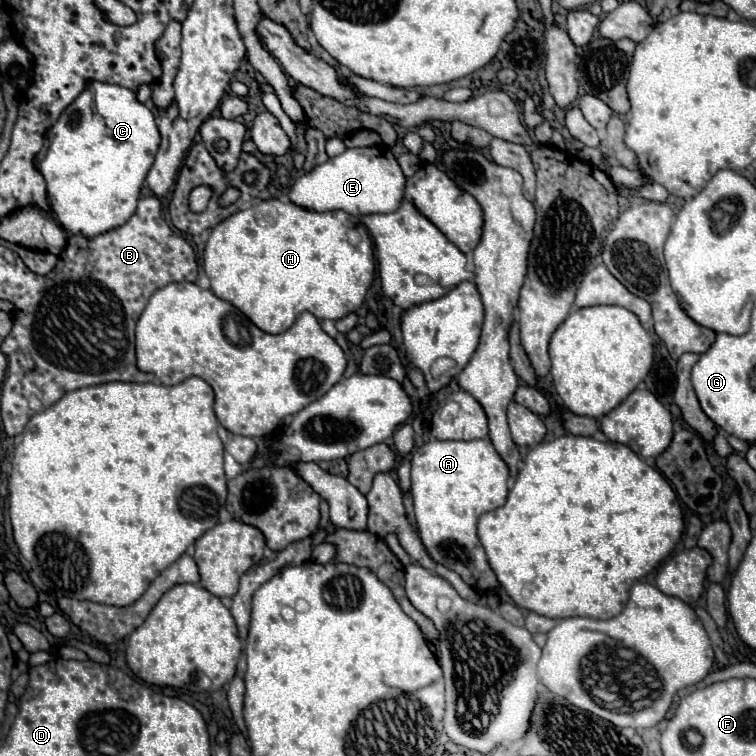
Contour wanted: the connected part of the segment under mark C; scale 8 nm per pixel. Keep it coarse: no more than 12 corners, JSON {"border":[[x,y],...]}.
{"border":[[86,90],[38,164],[64,230],[136,212],[160,144],[136,92]]}

